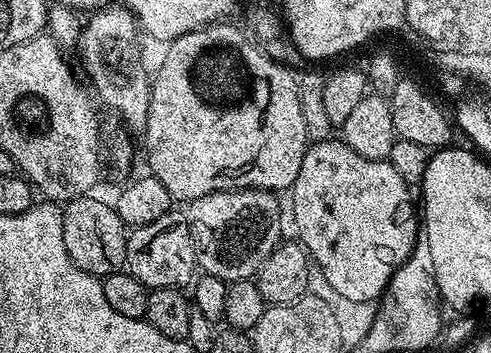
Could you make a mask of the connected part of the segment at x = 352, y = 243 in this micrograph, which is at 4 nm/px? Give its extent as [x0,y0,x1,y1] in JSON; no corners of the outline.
[290,137,418,302]

